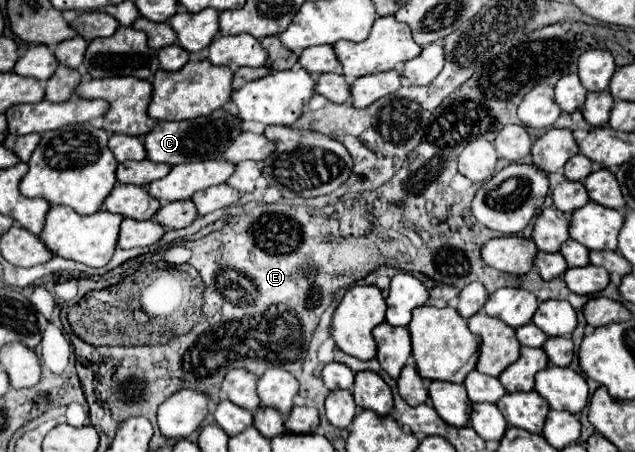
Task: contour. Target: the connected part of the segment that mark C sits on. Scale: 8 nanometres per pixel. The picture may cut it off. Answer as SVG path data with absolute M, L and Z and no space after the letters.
M217 110L207 118L199 120L183 120L183 122L159 122L145 138L143 146L147 152L147 160L155 164L181 164L189 160L209 160L209 158L221 158L227 144L231 144L231 138L235 138L241 132L241 122L235 114L227 114L225 110Z

